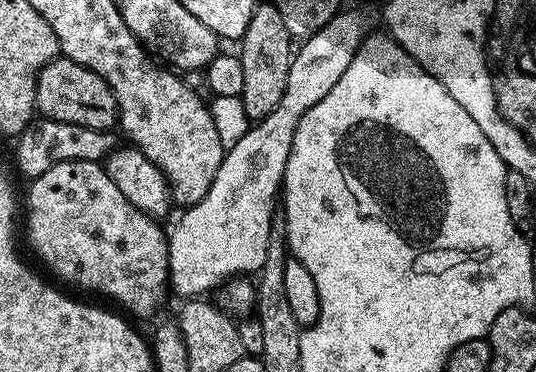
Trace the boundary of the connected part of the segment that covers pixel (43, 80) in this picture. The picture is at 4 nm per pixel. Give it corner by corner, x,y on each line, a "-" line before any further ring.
65,57
53,59
51,63
44,65
44,69
38,71
38,77
34,81
34,106
39,116
68,121
68,125
85,125
87,129
97,131
110,131
118,122
118,106
107,83
99,75
92,73
92,69

